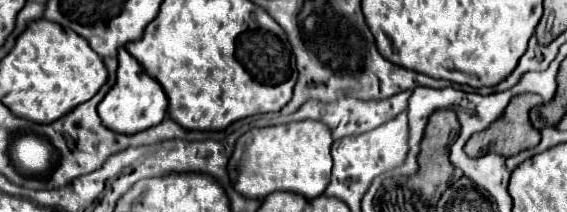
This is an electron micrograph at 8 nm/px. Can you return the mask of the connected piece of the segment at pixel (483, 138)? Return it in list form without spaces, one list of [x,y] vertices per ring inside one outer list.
[[[533,93],[513,97],[511,103],[507,105],[503,117],[497,123],[493,123],[487,131],[473,135],[465,143],[465,153],[469,157],[481,157],[481,155],[487,155],[487,153],[497,153],[497,155],[503,155],[503,157],[511,157],[511,155],[517,155],[525,149],[533,149],[539,143],[541,135],[539,135],[537,129],[533,129],[533,125],[529,121],[529,109],[539,105],[539,101],[543,101],[543,99],[539,95],[533,95]]]

